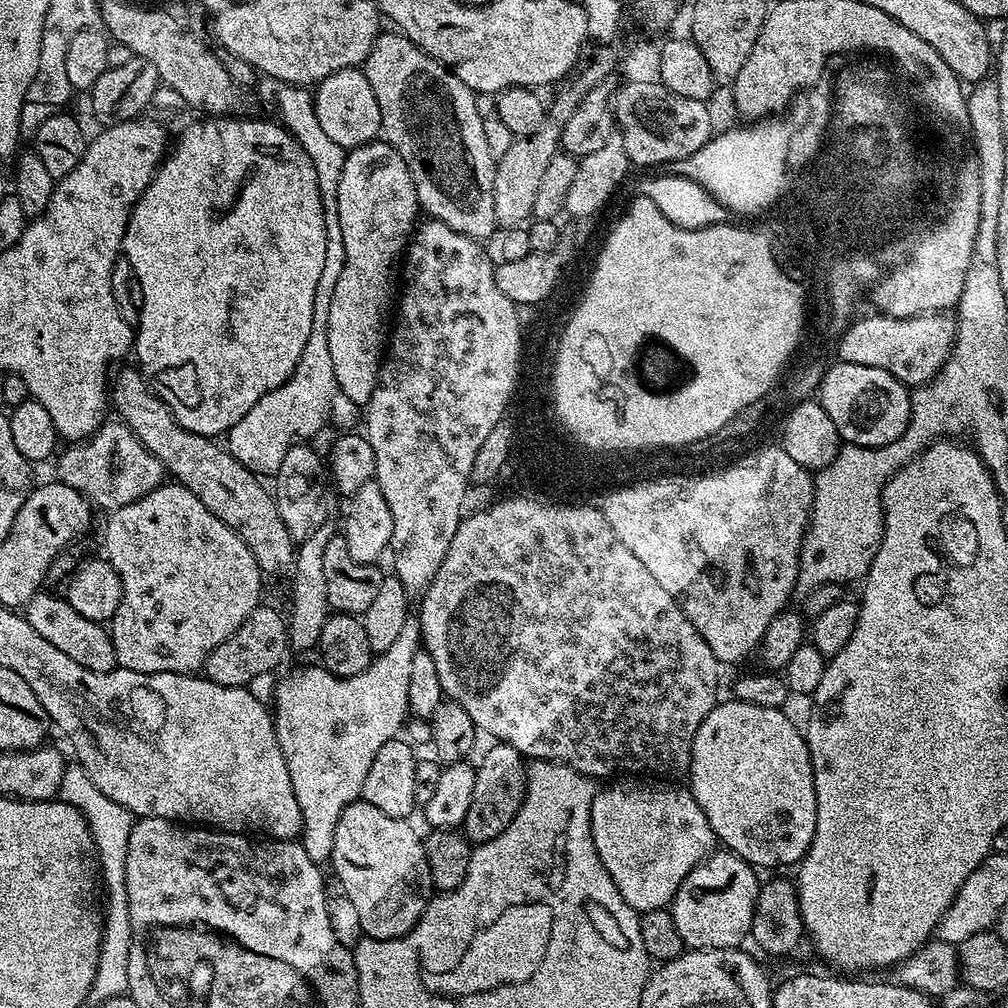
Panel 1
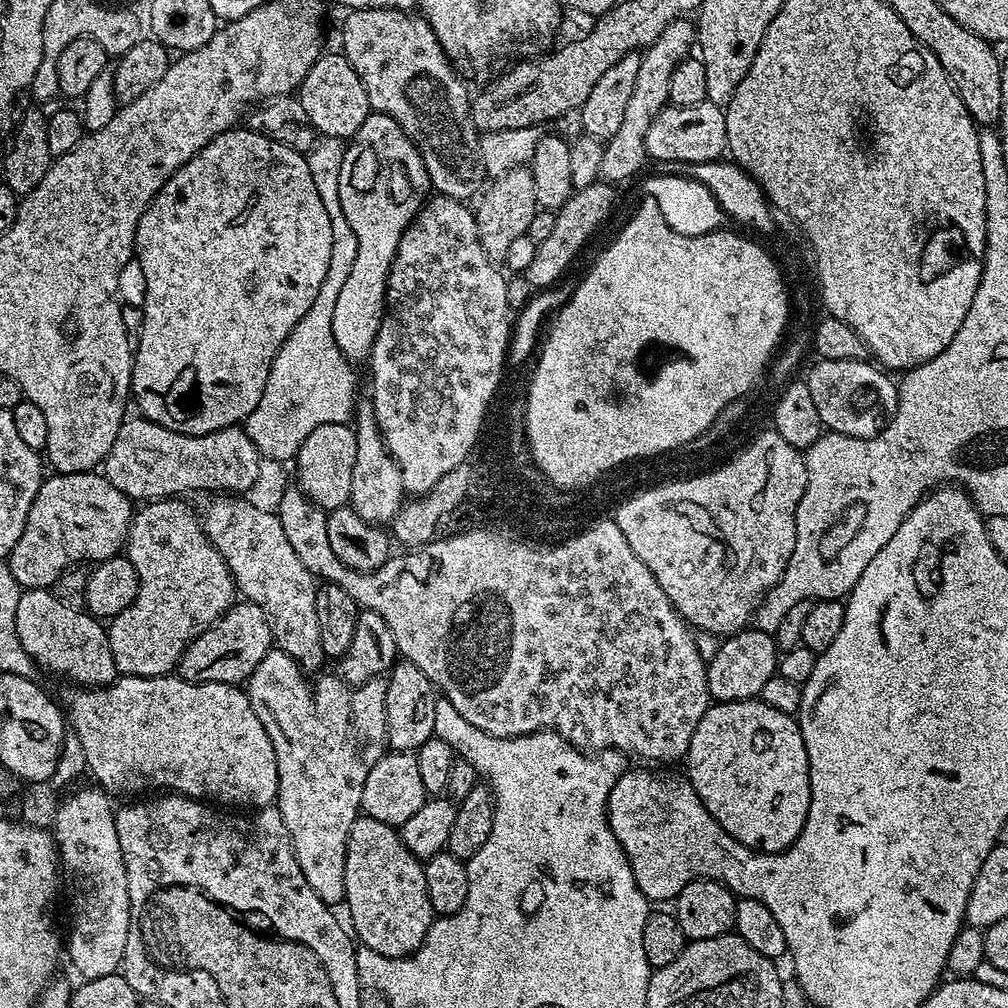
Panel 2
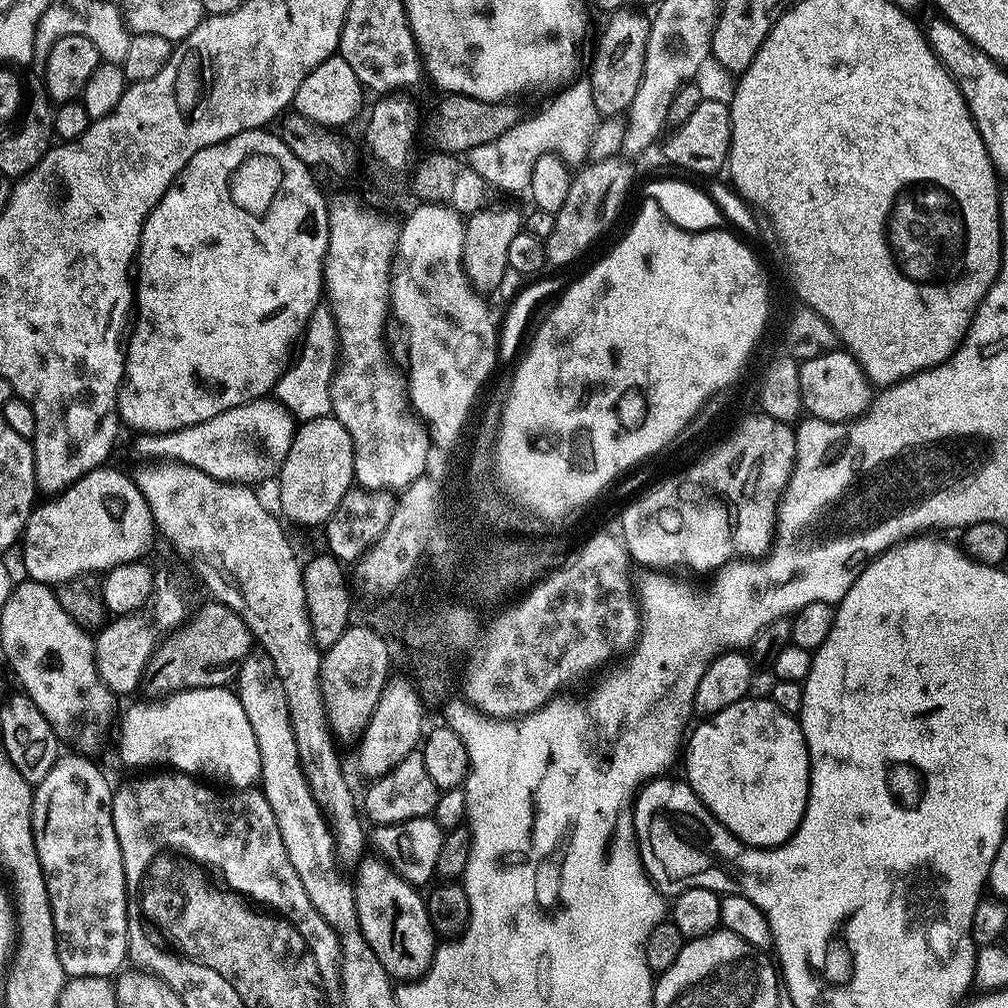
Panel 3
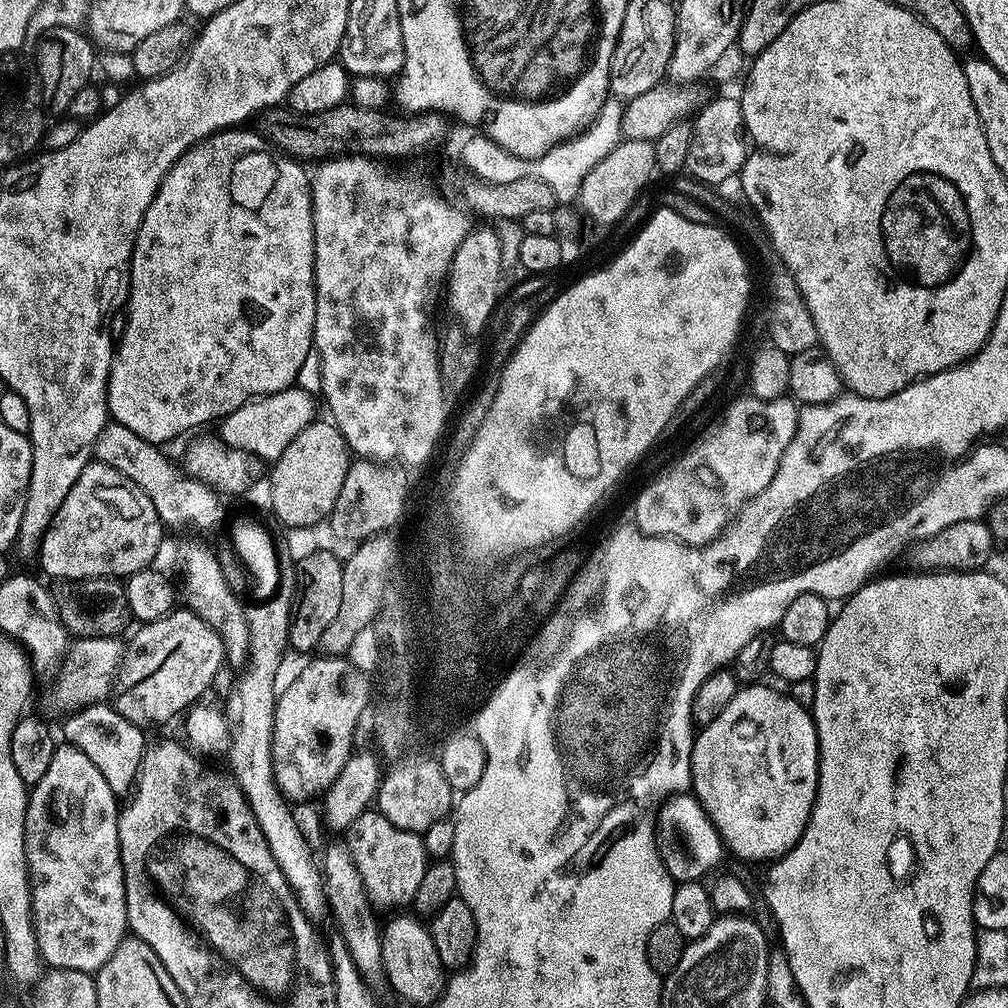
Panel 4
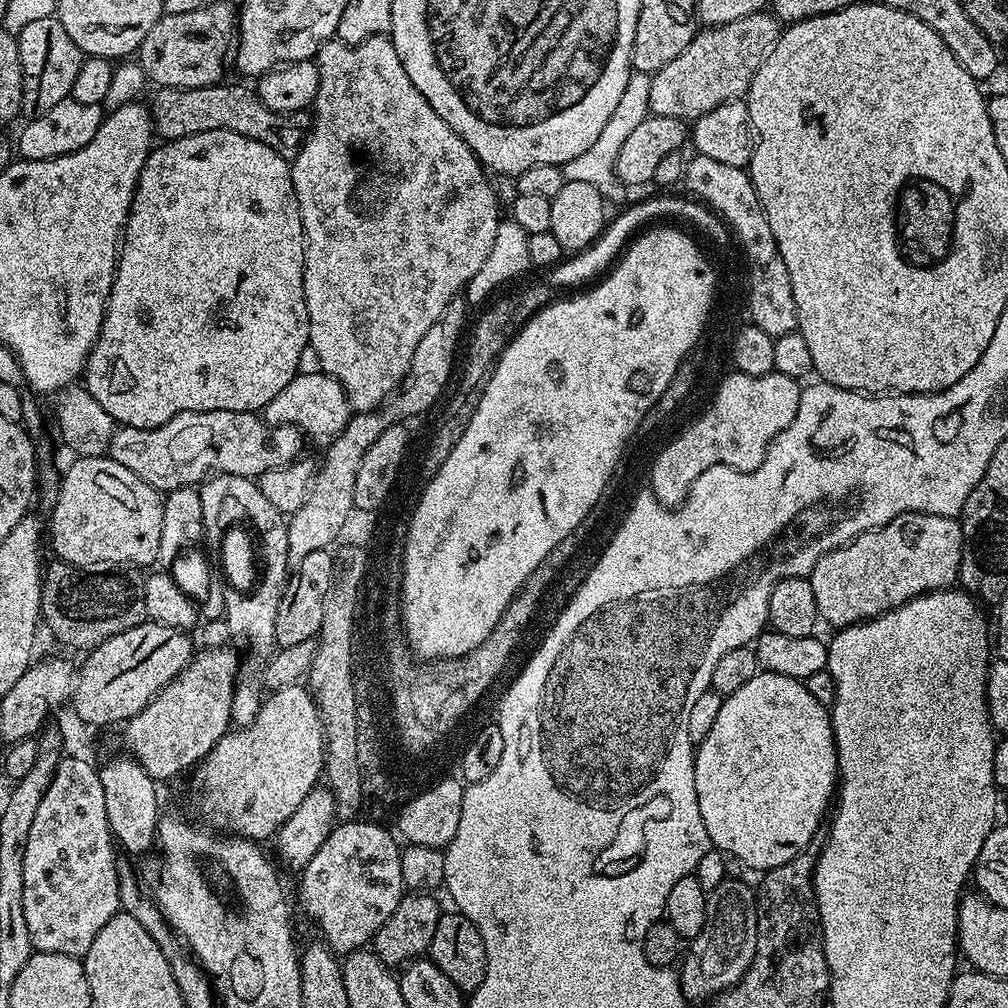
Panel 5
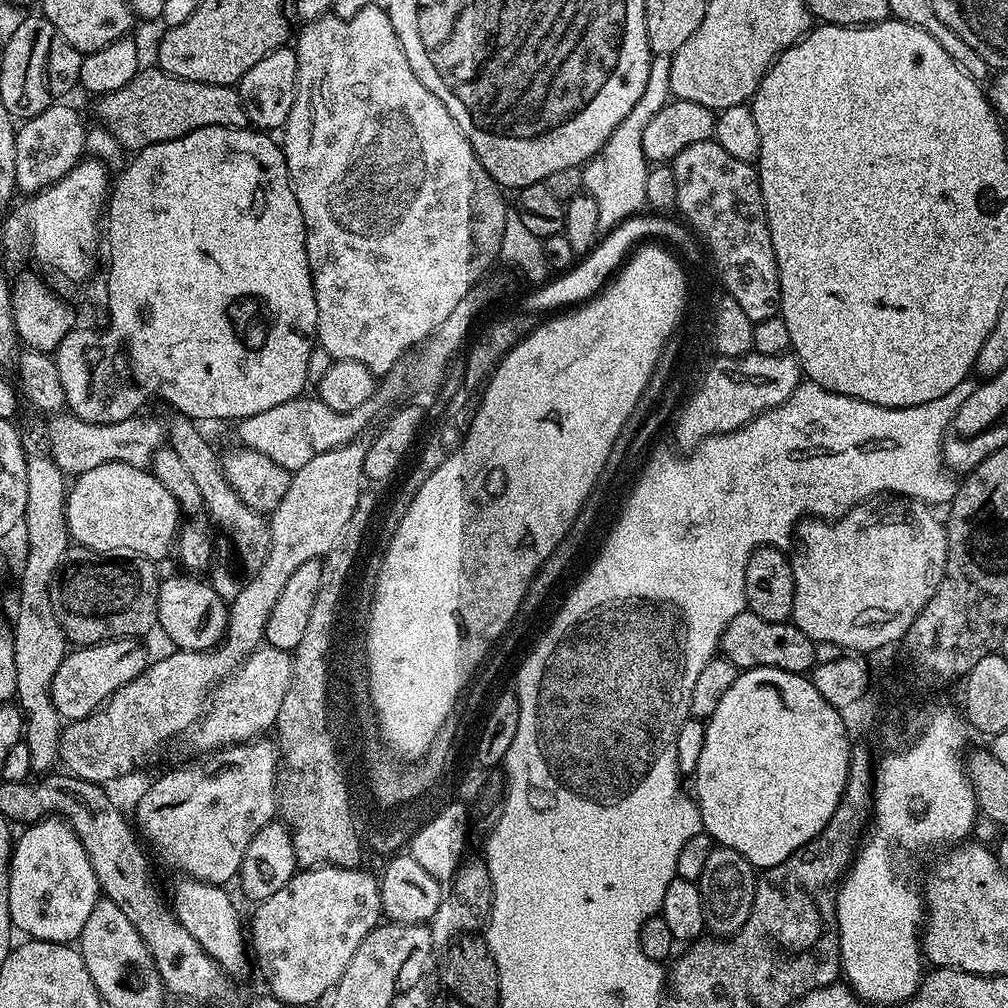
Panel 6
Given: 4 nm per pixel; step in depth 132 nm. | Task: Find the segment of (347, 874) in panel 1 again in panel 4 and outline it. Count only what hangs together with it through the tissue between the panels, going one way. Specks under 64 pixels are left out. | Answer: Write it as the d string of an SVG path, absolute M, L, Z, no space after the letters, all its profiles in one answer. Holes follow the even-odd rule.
M396 914L392 921L382 928L380 945L382 946L382 962L384 963L384 980L404 1000L412 1004L435 1005L444 995L446 969L442 958L438 958L438 950L432 941L432 933L427 927L419 924L419 919Z

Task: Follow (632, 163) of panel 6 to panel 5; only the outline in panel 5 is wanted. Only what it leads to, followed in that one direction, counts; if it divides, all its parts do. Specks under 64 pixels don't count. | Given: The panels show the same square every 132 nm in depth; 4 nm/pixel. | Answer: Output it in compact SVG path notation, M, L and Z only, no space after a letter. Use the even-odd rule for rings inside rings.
M633 71L631 78L626 82L626 90L622 90L618 107L614 109L614 114L610 114L606 127L598 133L597 140L584 153L578 154L578 158L570 158L570 162L562 165L565 181L590 182L590 185L596 186L605 198L611 198L616 191L621 191L622 185L616 179L618 153L622 150L626 137L650 115L648 107L651 81L649 73Z

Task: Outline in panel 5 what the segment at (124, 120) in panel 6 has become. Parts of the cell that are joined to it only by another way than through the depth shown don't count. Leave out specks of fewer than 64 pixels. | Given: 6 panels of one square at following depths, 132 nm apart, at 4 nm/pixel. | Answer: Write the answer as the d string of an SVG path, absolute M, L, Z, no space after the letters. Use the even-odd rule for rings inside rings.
M228 83L212 84L209 88L160 88L150 103L155 135L170 141L199 132L226 130L254 138L254 142L270 146L270 150L291 162L304 145L312 127L312 116L307 111L275 112L262 106L251 87Z

